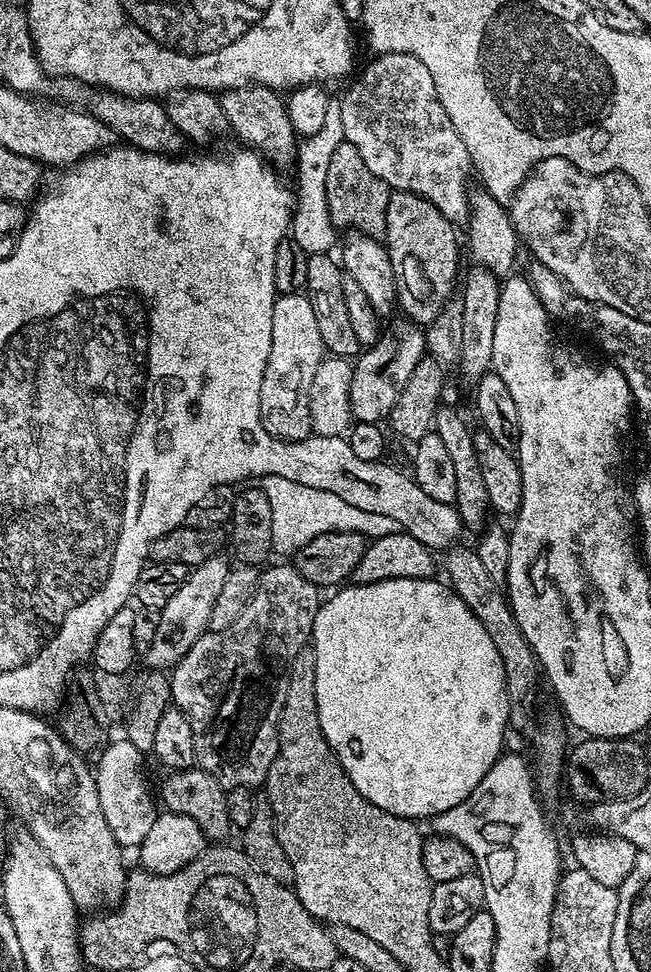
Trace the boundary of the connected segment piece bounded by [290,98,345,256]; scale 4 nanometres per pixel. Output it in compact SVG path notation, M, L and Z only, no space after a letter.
M330 98L327 102L327 114L322 129L303 139L297 155L296 171L298 170L298 176L296 180L298 186L296 185L294 190L290 238L308 256L314 253L331 253L337 247L338 230L330 222L329 206L326 205L326 173L330 155L334 154L337 146L344 141L340 100Z

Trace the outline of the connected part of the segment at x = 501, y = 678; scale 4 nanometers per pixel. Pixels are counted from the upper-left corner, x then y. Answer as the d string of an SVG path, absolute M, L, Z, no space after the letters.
M439 579L383 580L373 584L352 584L333 591L332 597L325 599L316 612L312 623L312 634L315 639L316 654L316 701L318 702L318 718L322 726L322 734L332 748L332 753L340 759L340 765L346 770L350 782L374 806L382 806L395 816L409 818L431 818L439 812L458 806L486 778L486 770L494 766L494 762L502 755L500 747L504 744L504 731L510 728L510 701L506 674L502 666L502 658L494 642L490 642L490 634L486 634L486 626L474 618L470 606L462 602L447 583Z

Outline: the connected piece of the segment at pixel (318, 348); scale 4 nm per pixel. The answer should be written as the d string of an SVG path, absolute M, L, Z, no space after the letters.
M279 295L271 322L271 350L259 387L259 414L267 432L278 440L292 443L311 435L309 414L310 386L326 349L318 329L318 320L307 295Z

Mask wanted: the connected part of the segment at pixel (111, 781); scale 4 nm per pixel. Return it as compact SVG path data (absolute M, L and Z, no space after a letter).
M127 738L114 741L102 754L98 766L95 765L96 789L99 806L106 818L111 834L121 847L139 847L158 815L155 795L144 772L145 755Z

